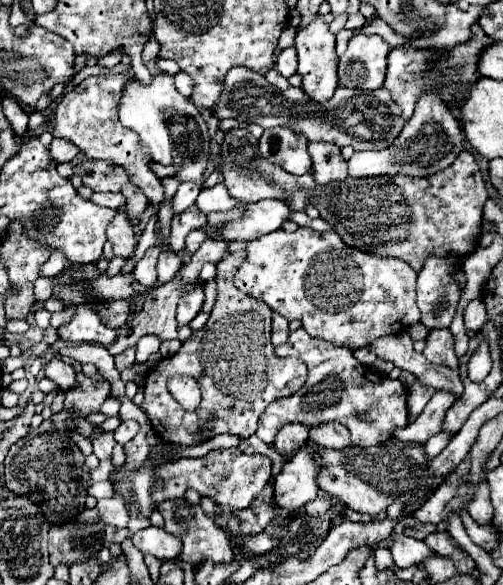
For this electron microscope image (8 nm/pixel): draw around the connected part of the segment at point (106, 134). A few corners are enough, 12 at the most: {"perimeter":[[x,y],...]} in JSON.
{"perimeter":[[130,77],[84,79],[58,103],[52,135],[122,167],[164,201],[152,155],[118,121]]}

